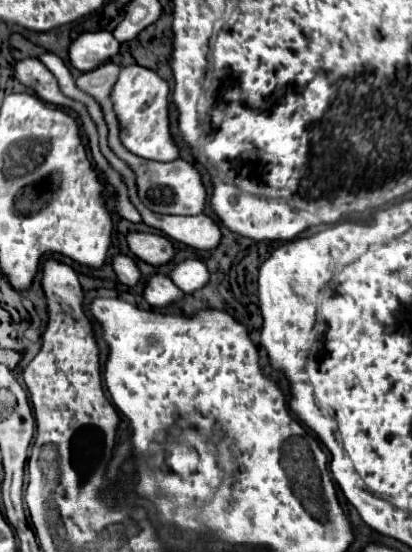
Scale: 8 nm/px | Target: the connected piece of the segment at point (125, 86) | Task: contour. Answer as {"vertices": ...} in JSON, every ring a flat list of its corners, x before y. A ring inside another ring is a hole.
{"vertices":[[125,66,119,72,119,78,111,90,111,102,115,116,119,120,119,138,123,146,135,156,171,162,179,158,179,148,171,142,169,132,169,112,167,112,169,84,157,76,157,72,143,66]]}

